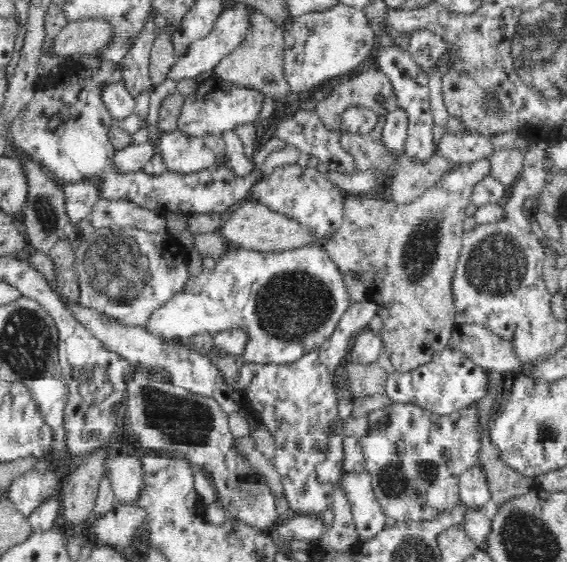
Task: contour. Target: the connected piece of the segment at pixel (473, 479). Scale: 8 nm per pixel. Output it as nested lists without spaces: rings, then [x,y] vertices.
[[[476,464],[463,473],[459,487],[459,500],[464,506],[484,508],[492,499],[484,471]]]

